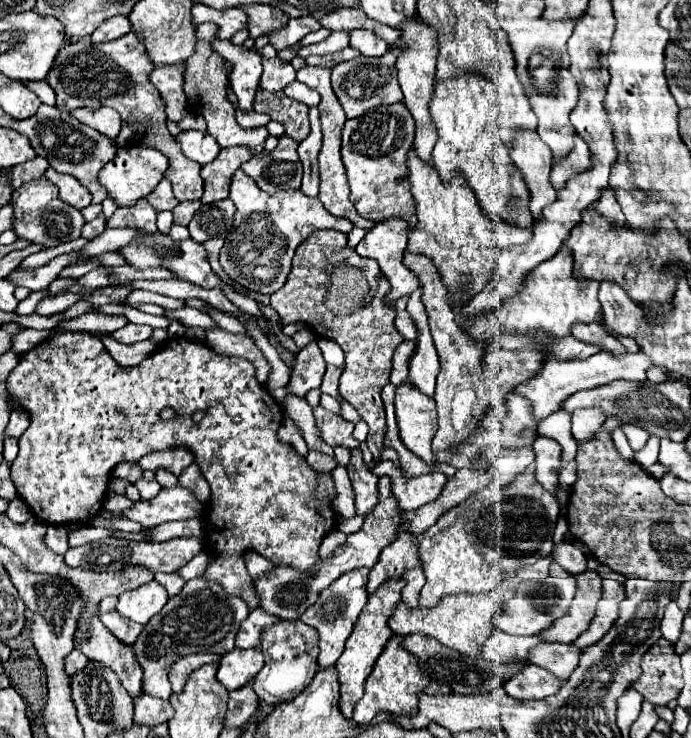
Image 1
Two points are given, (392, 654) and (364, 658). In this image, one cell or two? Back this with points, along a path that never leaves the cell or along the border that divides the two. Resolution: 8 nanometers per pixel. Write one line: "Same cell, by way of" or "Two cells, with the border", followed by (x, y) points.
Two cells, with the border (352, 721), (355, 706), (365, 693), (365, 682), (371, 675), (375, 662), (381, 655), (385, 644), (394, 634)

